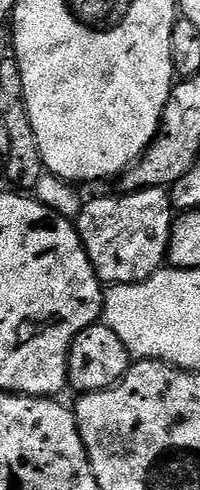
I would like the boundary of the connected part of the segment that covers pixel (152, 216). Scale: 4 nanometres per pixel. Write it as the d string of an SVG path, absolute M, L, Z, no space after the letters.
M146 188L119 196L88 199L77 217L79 237L104 285L140 284L164 267L171 241L173 209L168 189Z

